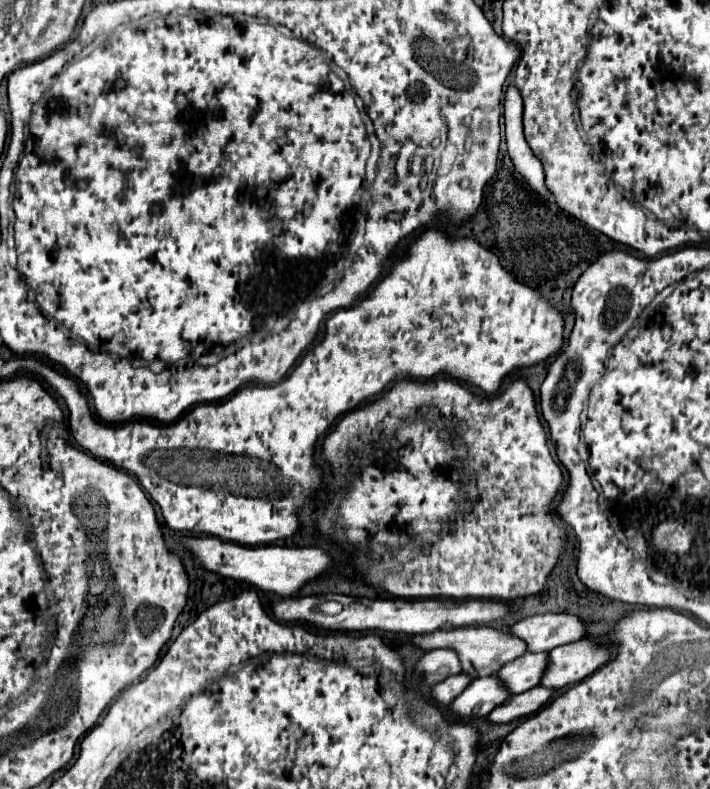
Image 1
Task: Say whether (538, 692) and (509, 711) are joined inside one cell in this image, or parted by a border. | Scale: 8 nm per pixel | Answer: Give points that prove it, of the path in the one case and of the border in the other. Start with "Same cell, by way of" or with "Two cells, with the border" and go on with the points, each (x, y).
Same cell, by way of (516, 710)

